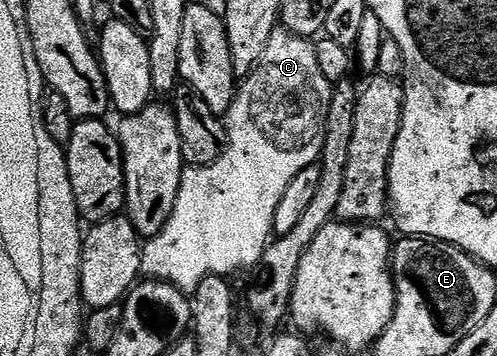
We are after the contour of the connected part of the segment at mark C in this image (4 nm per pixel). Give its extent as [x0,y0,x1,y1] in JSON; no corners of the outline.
[142,29,333,292]

